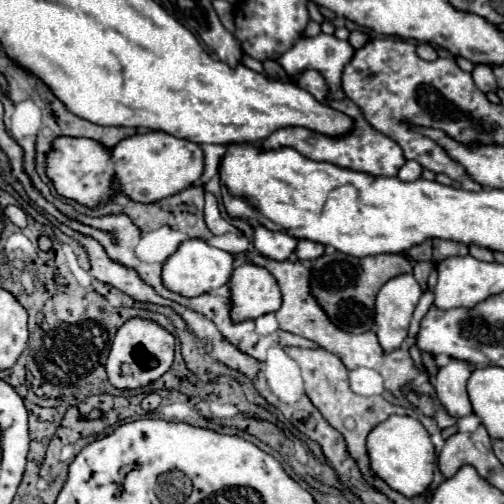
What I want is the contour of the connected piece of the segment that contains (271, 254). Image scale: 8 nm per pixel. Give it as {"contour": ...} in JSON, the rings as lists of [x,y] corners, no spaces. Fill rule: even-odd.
{"contour":[[[264,226],[254,228],[254,246],[262,256],[272,260],[288,260],[296,250],[298,240],[284,232],[270,232]]]}

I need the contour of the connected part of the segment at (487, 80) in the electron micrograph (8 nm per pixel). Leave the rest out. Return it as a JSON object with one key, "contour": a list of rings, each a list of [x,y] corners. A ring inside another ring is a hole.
{"contour":[[[476,66],[474,72],[472,72],[472,78],[474,78],[476,86],[478,86],[482,92],[496,92],[496,90],[498,90],[496,76],[494,76],[492,68],[488,68],[488,66]]]}

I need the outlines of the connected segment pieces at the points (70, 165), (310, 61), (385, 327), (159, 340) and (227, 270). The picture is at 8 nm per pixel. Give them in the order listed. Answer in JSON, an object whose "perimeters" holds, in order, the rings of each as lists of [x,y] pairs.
{"perimeters":[[[[140,132],[132,138],[118,142],[112,150],[106,150],[104,146],[100,146],[94,140],[88,140],[88,138],[66,138],[66,136],[62,136],[62,138],[56,138],[54,150],[48,154],[46,170],[48,170],[48,176],[52,178],[58,194],[64,196],[64,198],[72,198],[80,204],[96,206],[102,200],[106,200],[108,194],[110,194],[110,180],[114,176],[120,180],[122,194],[126,194],[128,198],[132,198],[136,202],[148,204],[148,202],[156,202],[160,198],[172,196],[180,190],[192,186],[196,180],[200,180],[200,176],[204,172],[204,152],[196,142],[176,138],[168,132]]],[[[318,34],[314,38],[300,38],[294,48],[282,54],[276,62],[288,74],[300,74],[306,68],[318,70],[330,86],[330,98],[342,98],[340,76],[352,56],[354,48],[348,40],[338,40],[330,34]]],[[[400,274],[384,284],[376,298],[376,334],[384,352],[392,352],[402,346],[408,336],[408,324],[414,308],[422,296],[420,284],[412,274]]],[[[132,318],[116,332],[105,364],[111,385],[121,390],[144,387],[160,378],[174,362],[174,336],[158,322],[146,318]]],[[[186,240],[180,244],[180,248],[164,262],[162,270],[162,282],[172,292],[178,292],[182,296],[200,296],[204,292],[210,292],[214,288],[220,288],[228,284],[230,276],[234,272],[234,256],[226,250],[210,246],[206,240]]]]}

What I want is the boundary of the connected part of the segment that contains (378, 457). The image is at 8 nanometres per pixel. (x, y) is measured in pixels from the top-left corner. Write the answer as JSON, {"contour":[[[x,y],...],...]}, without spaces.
{"contour":[[[394,414],[386,422],[378,424],[368,434],[368,454],[370,454],[372,470],[380,478],[384,478],[394,490],[398,490],[408,498],[424,494],[432,482],[436,468],[436,452],[430,442],[430,434],[416,418]]]}

